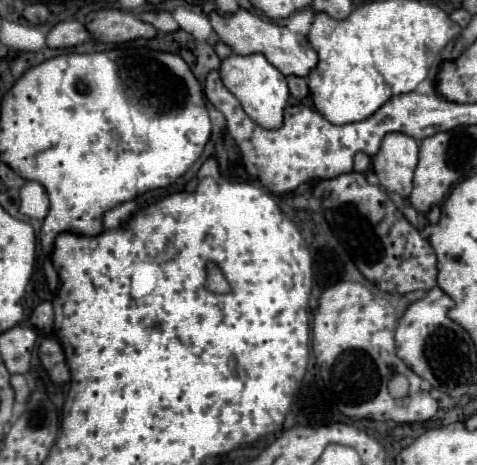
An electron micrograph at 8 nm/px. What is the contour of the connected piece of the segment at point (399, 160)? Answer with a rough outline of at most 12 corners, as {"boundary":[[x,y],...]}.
{"boundary":[[387,134],[373,170],[387,192],[409,198],[419,142]]}

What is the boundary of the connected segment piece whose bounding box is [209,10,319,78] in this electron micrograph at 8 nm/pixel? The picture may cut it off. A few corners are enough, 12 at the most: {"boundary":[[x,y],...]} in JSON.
{"boundary":[[247,10],[209,14],[241,56],[263,54],[285,76],[309,76],[307,36]]}

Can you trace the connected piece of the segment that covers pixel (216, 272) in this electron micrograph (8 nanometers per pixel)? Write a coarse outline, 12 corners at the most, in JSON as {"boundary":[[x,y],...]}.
{"boundary":[[209,266],[207,290],[227,294],[229,282],[215,266]]}

